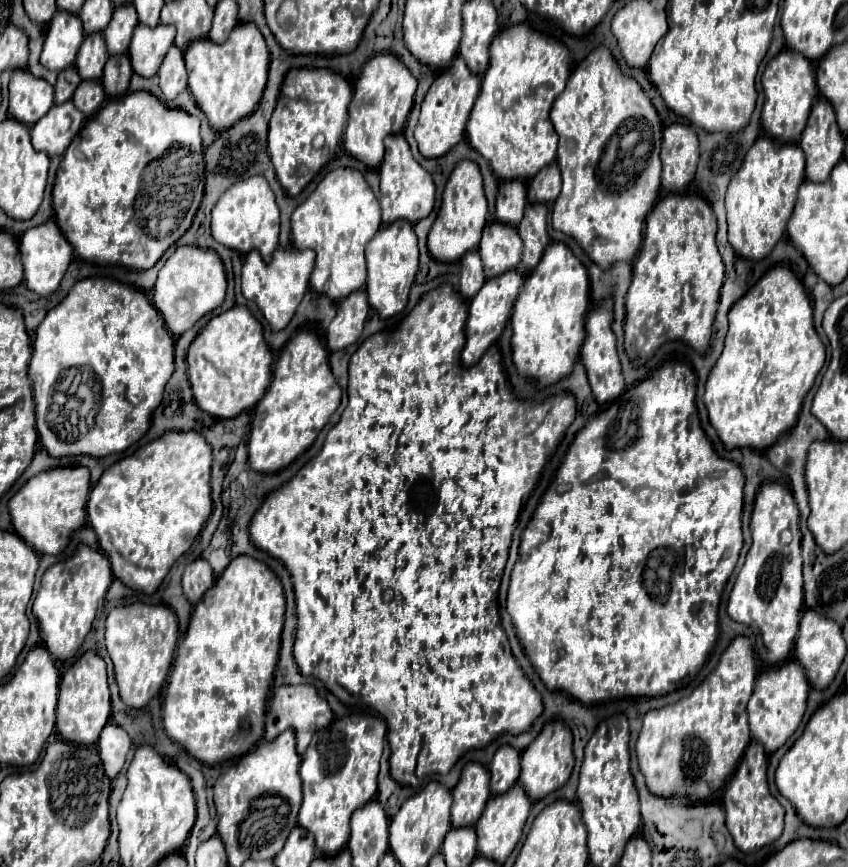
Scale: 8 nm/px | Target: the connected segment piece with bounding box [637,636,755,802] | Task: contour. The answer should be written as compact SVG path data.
M737 636L727 650L721 654L717 668L691 692L691 696L681 698L675 704L663 706L659 710L649 710L643 716L643 728L637 740L637 758L639 770L647 780L647 786L661 796L675 796L675 794L689 794L697 802L711 800L717 792L725 786L727 778L737 768L745 746L751 740L749 722L747 722L747 702L751 698L755 686L755 660L751 642L747 636Z

